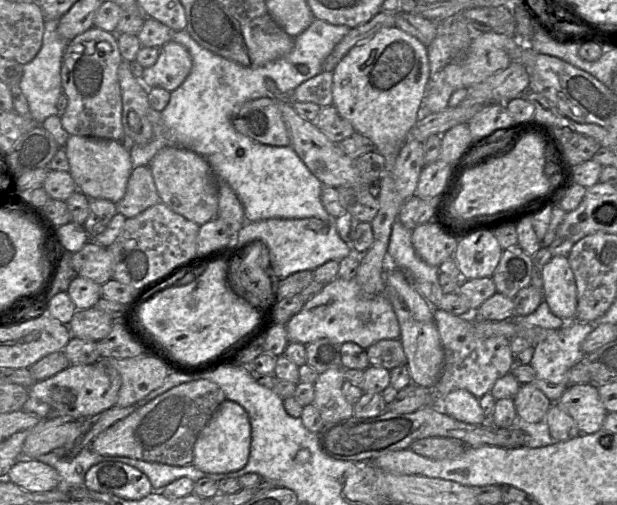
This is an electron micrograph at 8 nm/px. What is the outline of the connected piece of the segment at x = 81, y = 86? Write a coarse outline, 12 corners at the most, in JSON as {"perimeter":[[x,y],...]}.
{"perimeter":[[93,26],[61,62],[70,135],[125,134],[115,32]]}

